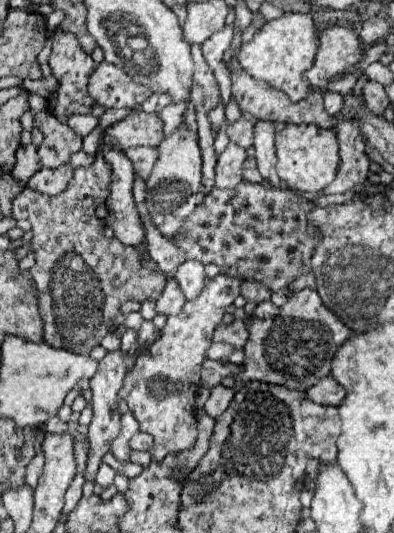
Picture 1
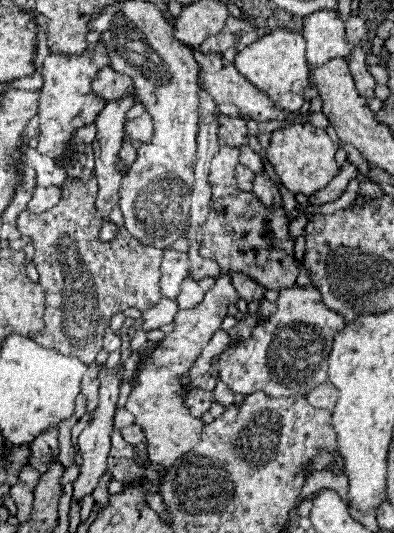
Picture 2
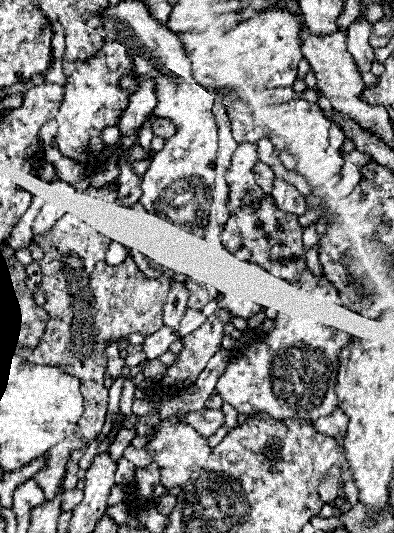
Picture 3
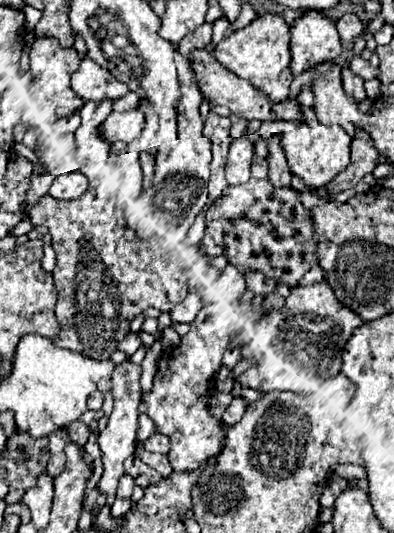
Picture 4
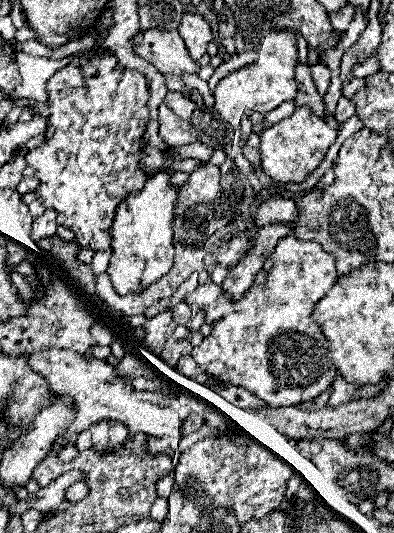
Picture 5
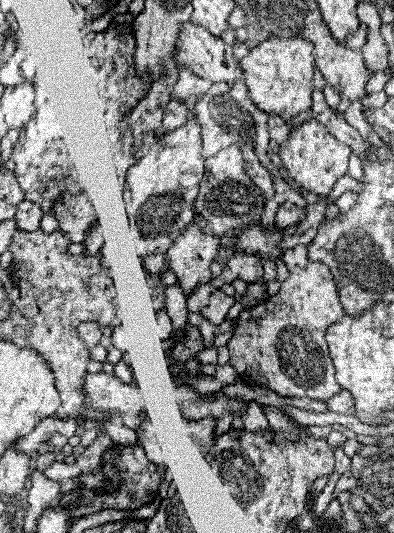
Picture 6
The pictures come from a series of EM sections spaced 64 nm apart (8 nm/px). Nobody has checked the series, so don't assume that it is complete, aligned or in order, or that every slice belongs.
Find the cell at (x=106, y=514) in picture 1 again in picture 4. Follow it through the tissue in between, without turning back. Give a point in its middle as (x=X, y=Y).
(x=105, y=522)

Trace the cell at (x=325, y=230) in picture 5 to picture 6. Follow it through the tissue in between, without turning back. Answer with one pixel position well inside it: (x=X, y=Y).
(x=373, y=251)

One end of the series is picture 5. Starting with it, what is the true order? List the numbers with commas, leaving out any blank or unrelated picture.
5, 6, 3, 2, 4, 1

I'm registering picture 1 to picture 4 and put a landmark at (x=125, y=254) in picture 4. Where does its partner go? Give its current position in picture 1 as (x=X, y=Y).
(x=105, y=251)

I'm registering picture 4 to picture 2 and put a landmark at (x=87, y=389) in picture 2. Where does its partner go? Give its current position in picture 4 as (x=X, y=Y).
(x=104, y=390)

